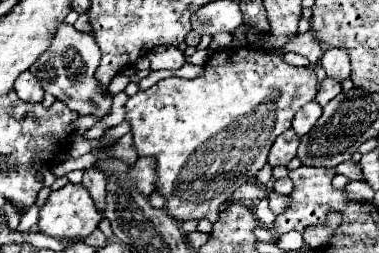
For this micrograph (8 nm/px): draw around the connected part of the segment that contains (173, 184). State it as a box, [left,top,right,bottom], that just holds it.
[127,46,317,222]

